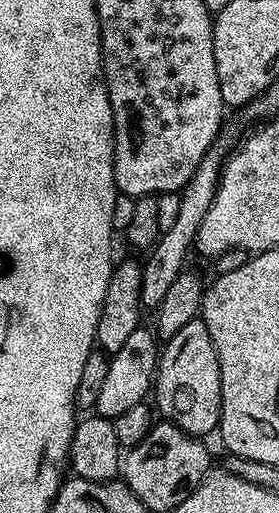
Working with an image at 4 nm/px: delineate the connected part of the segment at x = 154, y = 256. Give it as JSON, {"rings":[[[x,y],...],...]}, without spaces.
{"rings":[[[215,145],[203,157],[199,169],[195,169],[191,181],[187,181],[187,185],[181,188],[179,192],[181,197],[179,213],[175,217],[175,225],[171,225],[171,229],[162,231],[161,238],[144,256],[141,263],[141,272],[143,273],[143,285],[141,286],[142,308],[160,308],[163,297],[167,297],[167,289],[171,289],[175,277],[179,277],[179,273],[186,270],[185,258],[188,257],[189,251],[191,255],[194,250],[199,225],[203,225],[203,217],[207,217],[207,209],[211,209],[211,201],[217,192],[217,182],[221,180],[222,166],[223,154],[221,155],[220,146]]]}

